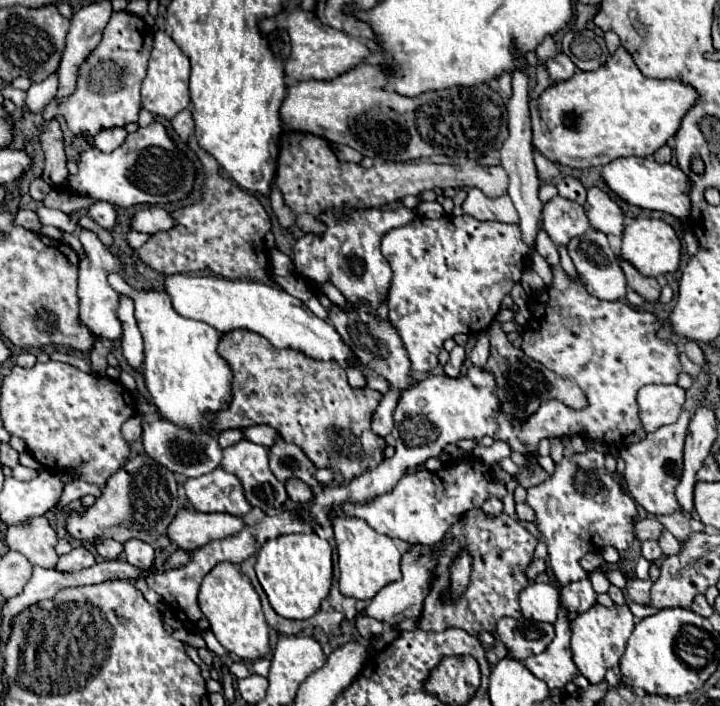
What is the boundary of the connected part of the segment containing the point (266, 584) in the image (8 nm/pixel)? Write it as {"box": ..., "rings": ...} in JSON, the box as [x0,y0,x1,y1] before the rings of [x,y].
{"box":[254,533,332,619],"rings":[[[316,533],[280,535],[260,547],[254,569],[278,615],[286,619],[310,619],[328,597],[332,585],[332,547]]]}

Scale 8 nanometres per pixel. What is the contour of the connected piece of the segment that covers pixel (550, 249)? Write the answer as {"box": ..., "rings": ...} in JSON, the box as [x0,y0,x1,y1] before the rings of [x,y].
{"box":[536,227,558,265],"rings":[[[540,227],[538,235],[536,235],[536,249],[542,257],[546,257],[546,261],[550,265],[556,265],[558,263],[558,247],[556,243],[552,243],[552,239],[548,239],[548,233]]]}

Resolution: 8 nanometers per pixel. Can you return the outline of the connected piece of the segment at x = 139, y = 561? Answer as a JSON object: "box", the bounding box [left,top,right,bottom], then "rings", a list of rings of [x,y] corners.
{"box":[124,539,154,571],"rings":[[[132,539],[128,543],[124,543],[124,555],[126,555],[126,561],[142,571],[148,571],[152,567],[152,561],[154,561],[154,547],[144,543],[144,541],[138,541],[138,539]]]}

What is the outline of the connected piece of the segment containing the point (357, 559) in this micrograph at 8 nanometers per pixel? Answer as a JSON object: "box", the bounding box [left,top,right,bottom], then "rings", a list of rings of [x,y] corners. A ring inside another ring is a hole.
{"box":[334,519,400,601],"rings":[[[334,519],[334,537],[338,547],[338,569],[340,569],[340,593],[344,597],[354,597],[368,601],[380,587],[400,579],[400,551],[388,535],[378,533],[368,527],[364,519]]]}

